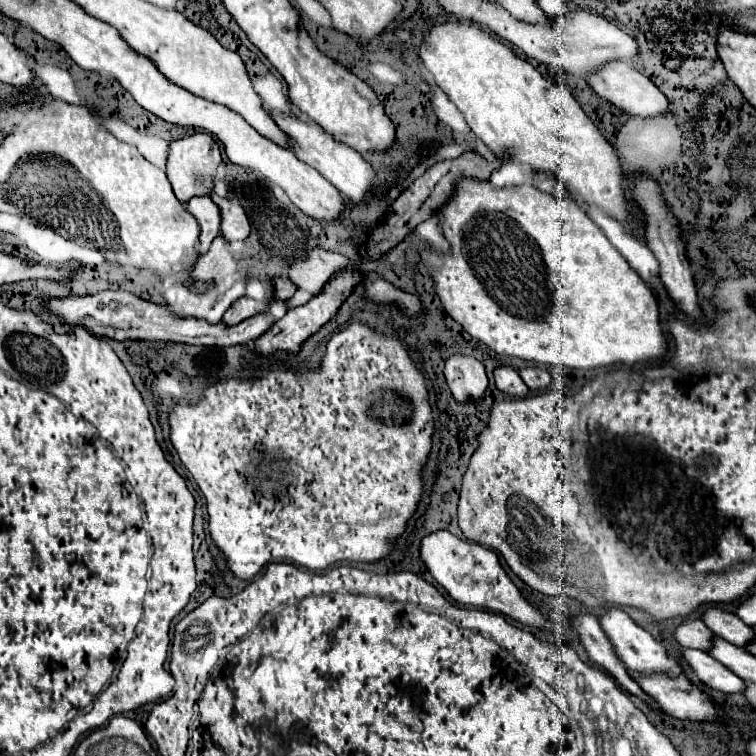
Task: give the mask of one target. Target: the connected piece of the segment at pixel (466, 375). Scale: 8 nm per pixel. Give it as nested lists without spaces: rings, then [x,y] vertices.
[[[453,355],[447,359],[443,373],[451,389],[451,395],[459,405],[481,399],[487,389],[485,367],[475,357]]]

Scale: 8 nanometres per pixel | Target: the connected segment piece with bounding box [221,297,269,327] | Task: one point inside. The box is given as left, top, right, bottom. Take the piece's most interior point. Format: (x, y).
(242, 308)

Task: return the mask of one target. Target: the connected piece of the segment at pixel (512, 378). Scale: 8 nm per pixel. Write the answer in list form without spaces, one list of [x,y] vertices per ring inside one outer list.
[[[497,367],[493,371],[495,375],[495,385],[499,391],[511,395],[511,397],[527,397],[529,395],[529,387],[523,383],[523,379],[519,377],[519,373],[511,367]]]

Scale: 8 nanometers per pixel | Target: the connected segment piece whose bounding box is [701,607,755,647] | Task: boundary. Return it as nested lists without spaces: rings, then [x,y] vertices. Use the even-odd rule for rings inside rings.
[[[709,607],[703,611],[701,619],[707,623],[707,627],[717,635],[727,639],[729,643],[735,643],[739,647],[743,647],[745,643],[749,643],[755,633],[751,627],[747,627],[739,617],[731,615],[729,611],[721,609],[721,607]]]

